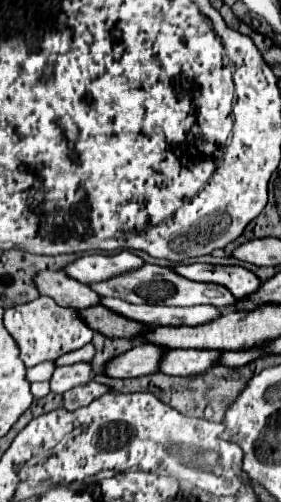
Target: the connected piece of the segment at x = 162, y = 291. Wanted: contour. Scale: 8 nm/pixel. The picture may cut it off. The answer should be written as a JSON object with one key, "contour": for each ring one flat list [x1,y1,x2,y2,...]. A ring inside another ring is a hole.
{"contour":[[144,265,138,271,118,275,114,279,94,283,90,287,98,291,98,295,102,297,118,297,118,299,126,299,128,303,158,303,158,305,178,305,178,307,210,303,220,311,234,311,238,303,238,299,234,299,234,295,230,295,226,287,220,287,216,283,198,283,198,281,182,279,182,275,174,273,174,269,160,267,160,265]]}

